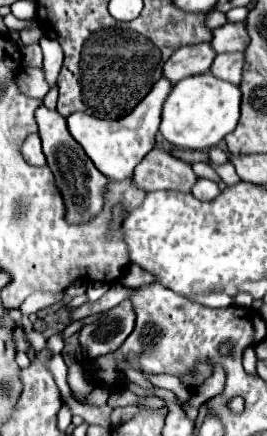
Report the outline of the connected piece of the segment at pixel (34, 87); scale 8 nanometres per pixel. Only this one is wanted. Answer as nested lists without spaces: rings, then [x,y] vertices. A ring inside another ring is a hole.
[[[23,68],[21,76],[19,76],[19,82],[23,84],[23,90],[29,96],[43,98],[49,92],[49,86],[47,86],[47,82],[43,78],[43,72],[37,70],[37,68]]]

